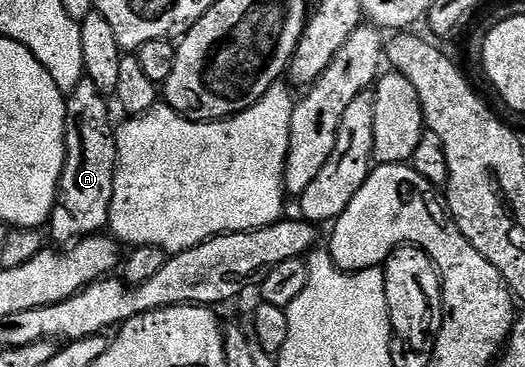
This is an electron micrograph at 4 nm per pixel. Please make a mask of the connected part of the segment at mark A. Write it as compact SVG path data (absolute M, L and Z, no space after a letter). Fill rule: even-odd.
M88 78L79 81L65 101L65 165L59 174L59 208L69 216L52 217L58 245L65 246L74 238L95 236L109 228L117 173L117 137L115 124L109 121L108 102L107 96Z

